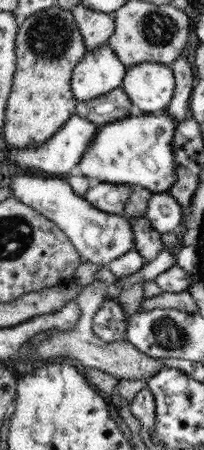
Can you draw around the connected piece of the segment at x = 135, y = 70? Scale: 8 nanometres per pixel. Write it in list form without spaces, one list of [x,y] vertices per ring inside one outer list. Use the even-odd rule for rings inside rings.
[[[143,63],[126,69],[121,87],[142,112],[159,113],[169,107],[175,91],[175,76],[169,66]]]

